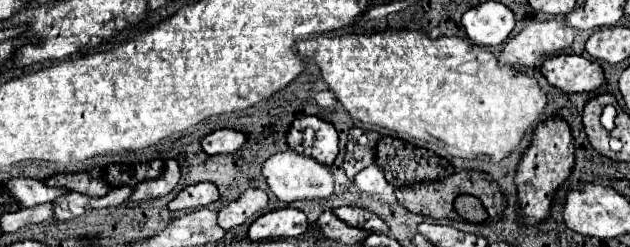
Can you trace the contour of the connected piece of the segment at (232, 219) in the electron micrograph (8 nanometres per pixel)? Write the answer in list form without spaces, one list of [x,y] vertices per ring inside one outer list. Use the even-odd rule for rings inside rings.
[[[252,188],[254,192],[244,192],[238,200],[230,202],[228,206],[224,206],[218,214],[218,224],[224,230],[230,230],[246,220],[250,220],[254,214],[262,212],[268,204],[268,194],[260,188]],[[258,190],[258,192],[256,192]]]

